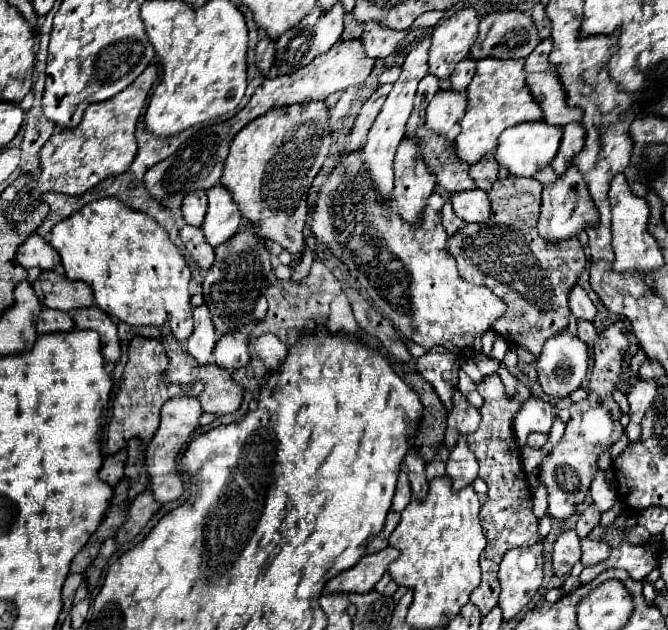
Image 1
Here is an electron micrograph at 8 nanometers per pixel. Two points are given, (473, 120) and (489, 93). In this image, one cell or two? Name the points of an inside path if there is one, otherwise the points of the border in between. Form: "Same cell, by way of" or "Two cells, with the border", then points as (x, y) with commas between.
Same cell, by way of (487, 109)

